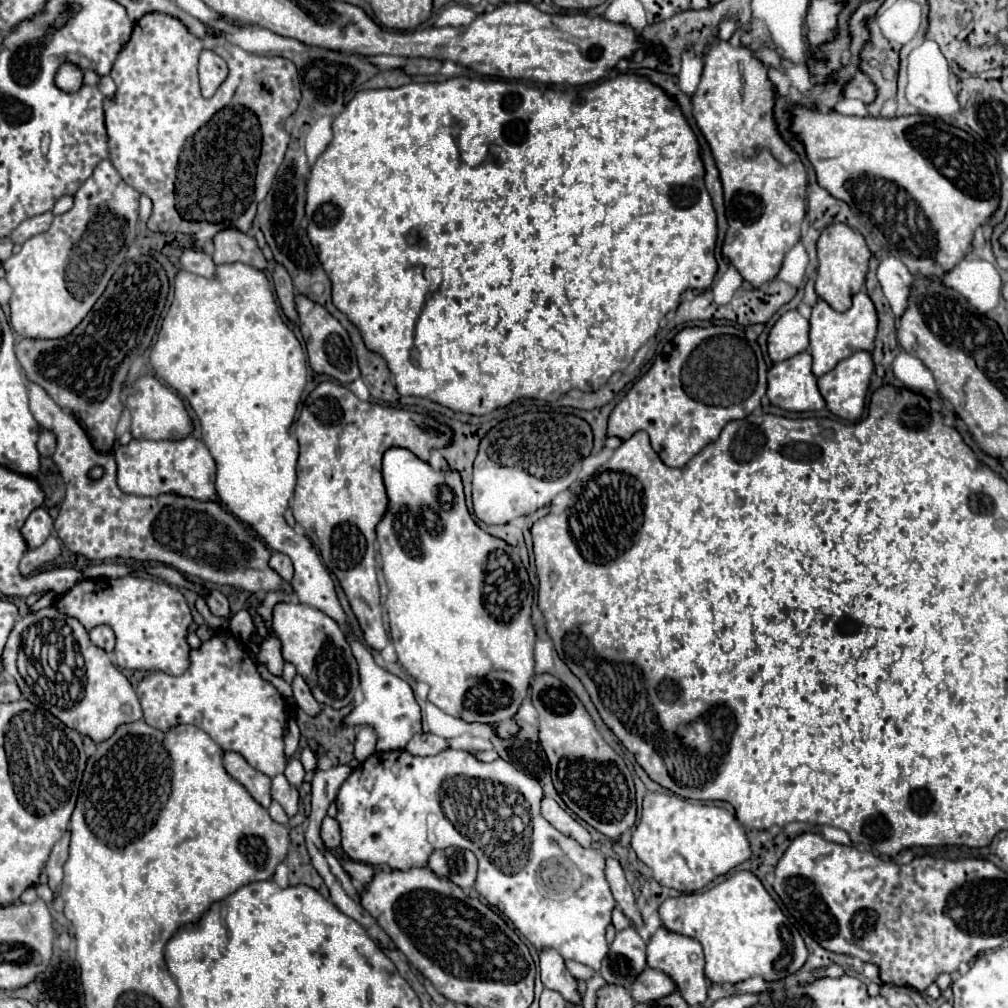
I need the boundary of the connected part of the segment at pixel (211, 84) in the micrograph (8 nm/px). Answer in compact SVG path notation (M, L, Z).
M204 50L200 54L200 88L202 88L202 96L204 98L210 98L218 86L224 82L224 78L228 76L228 68L226 68L226 62L210 52L210 50Z

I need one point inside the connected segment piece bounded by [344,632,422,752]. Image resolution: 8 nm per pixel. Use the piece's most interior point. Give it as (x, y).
(388, 705)

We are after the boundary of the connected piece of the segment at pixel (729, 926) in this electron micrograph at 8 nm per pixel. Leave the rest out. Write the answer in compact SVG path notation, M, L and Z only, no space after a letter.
M736 872L704 892L668 898L660 906L660 918L668 932L696 938L702 944L706 978L712 984L738 984L754 976L762 976L766 982L784 980L796 974L808 958L802 936L752 872Z

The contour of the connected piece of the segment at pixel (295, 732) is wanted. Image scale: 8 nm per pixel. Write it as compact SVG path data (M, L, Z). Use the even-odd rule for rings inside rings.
M294 720L288 722L286 726L286 736L284 736L284 752L286 752L286 758L290 758L296 750L298 750L298 742L300 742L300 730L298 730L298 724Z

